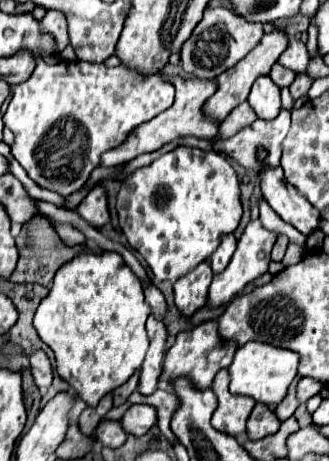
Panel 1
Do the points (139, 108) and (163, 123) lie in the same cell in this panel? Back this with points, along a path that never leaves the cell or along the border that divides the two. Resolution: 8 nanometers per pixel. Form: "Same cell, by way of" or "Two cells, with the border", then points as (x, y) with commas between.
Two cells, with the border (122, 144), (129, 137), (131, 131), (143, 125), (144, 122), (149, 122), (155, 115), (161, 114), (174, 103), (175, 86), (168, 80)

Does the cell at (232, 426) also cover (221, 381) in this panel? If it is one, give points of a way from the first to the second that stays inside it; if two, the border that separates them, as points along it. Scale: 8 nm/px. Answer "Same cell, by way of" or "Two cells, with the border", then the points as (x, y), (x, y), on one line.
Same cell, by way of (227, 405)

